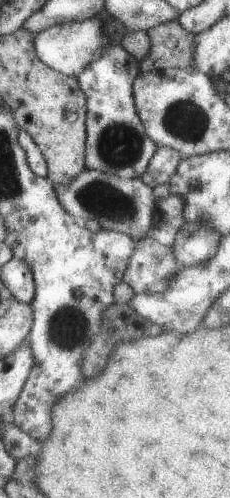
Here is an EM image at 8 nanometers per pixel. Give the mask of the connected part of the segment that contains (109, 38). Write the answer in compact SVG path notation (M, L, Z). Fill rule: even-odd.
M93 17L84 21L53 25L46 28L35 35L34 45L36 55L49 68L69 76L77 77L87 65L90 65L95 59L100 57L110 43L121 44L124 35L128 32L129 30L127 30L120 19L113 19L108 22L108 25L104 26L103 21Z

